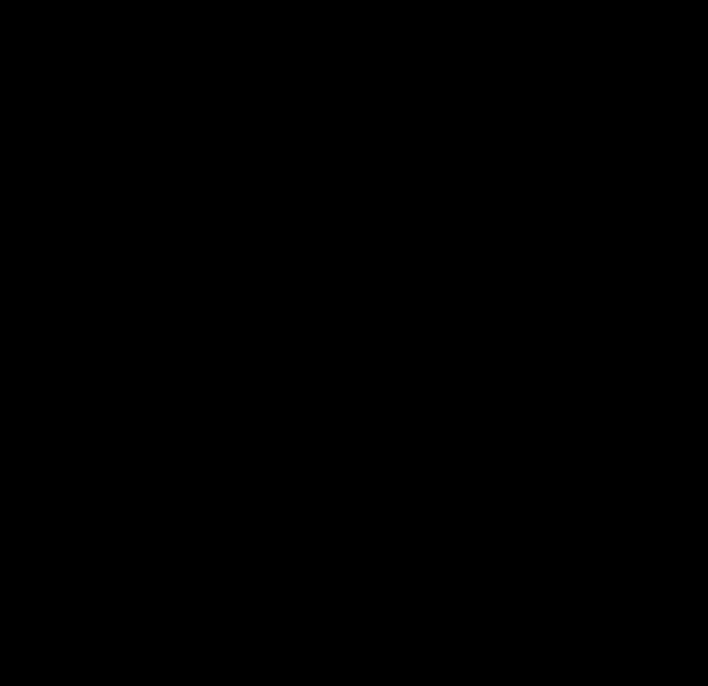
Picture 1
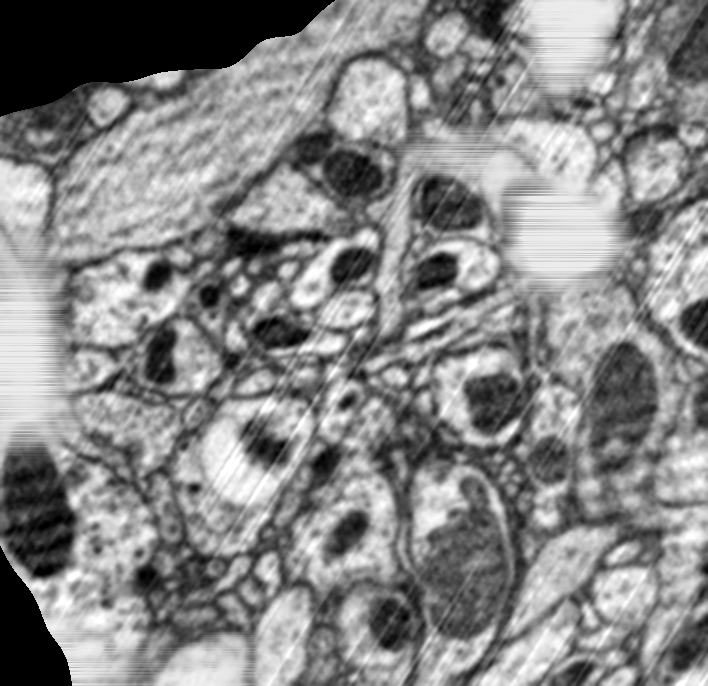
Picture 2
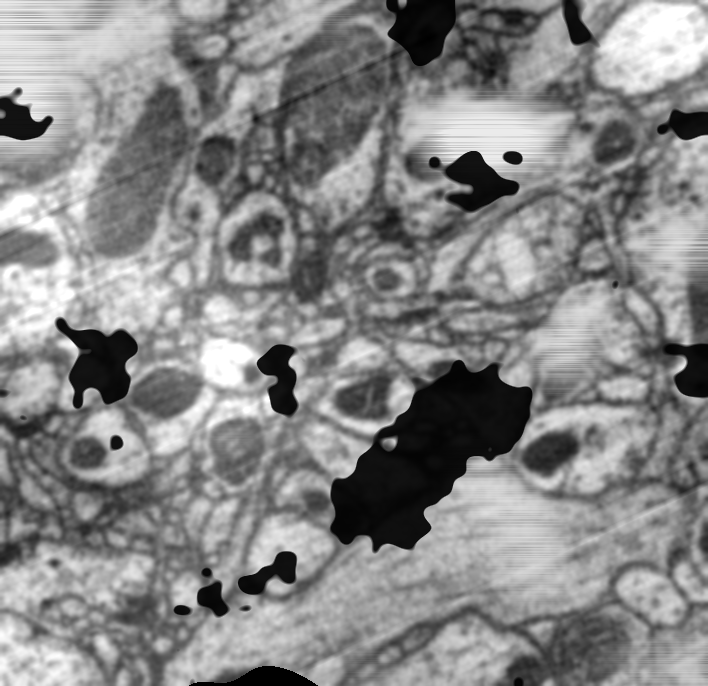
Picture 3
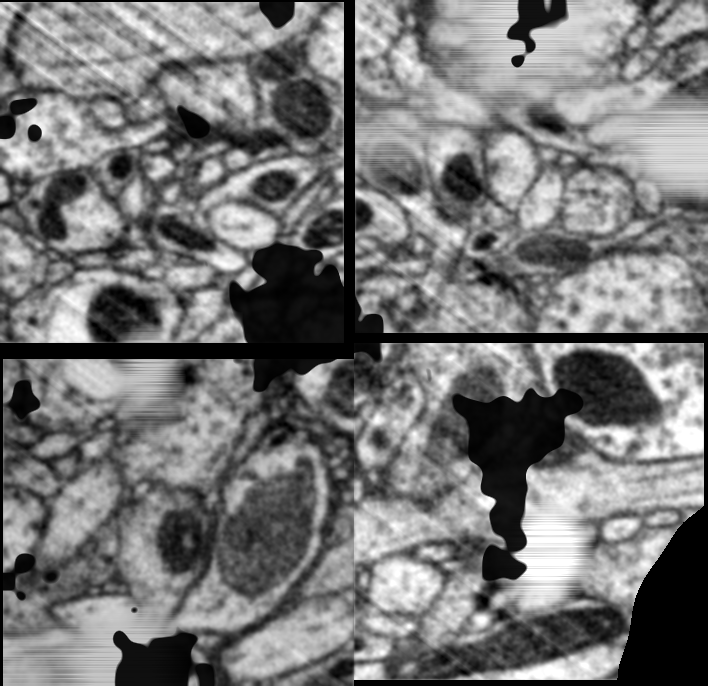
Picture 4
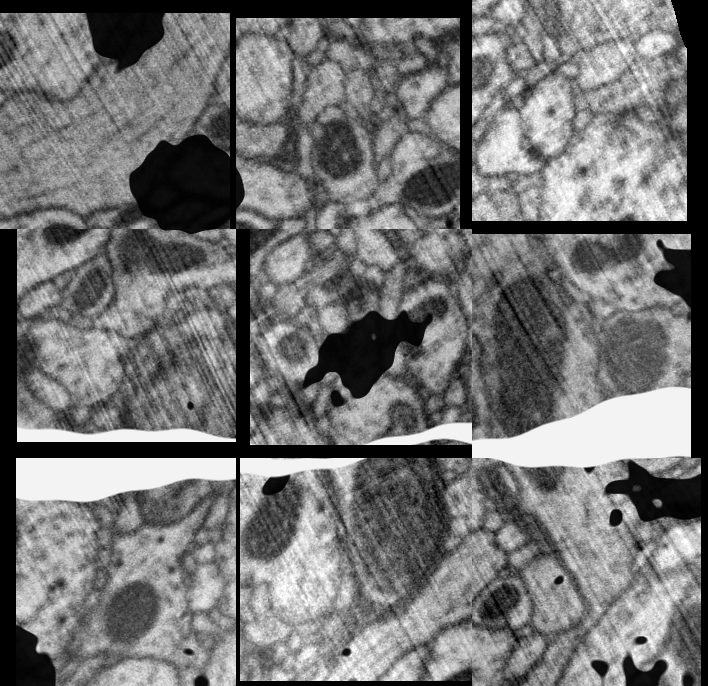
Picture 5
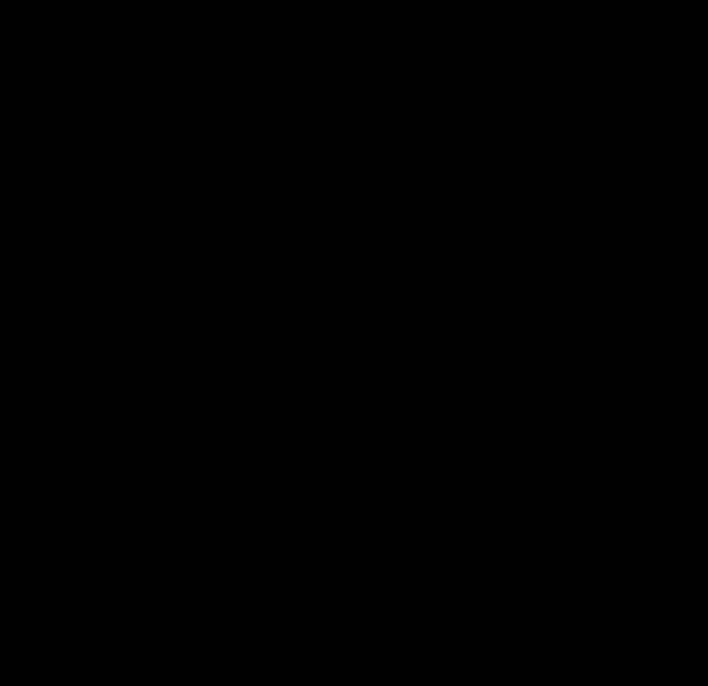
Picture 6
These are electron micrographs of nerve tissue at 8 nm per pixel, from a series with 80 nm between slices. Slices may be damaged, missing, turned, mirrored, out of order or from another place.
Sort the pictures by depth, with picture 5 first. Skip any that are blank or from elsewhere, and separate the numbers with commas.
5, 3, 2, 4

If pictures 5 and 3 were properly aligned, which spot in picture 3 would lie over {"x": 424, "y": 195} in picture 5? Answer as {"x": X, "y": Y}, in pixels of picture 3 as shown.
{"x": 177, "y": 381}

